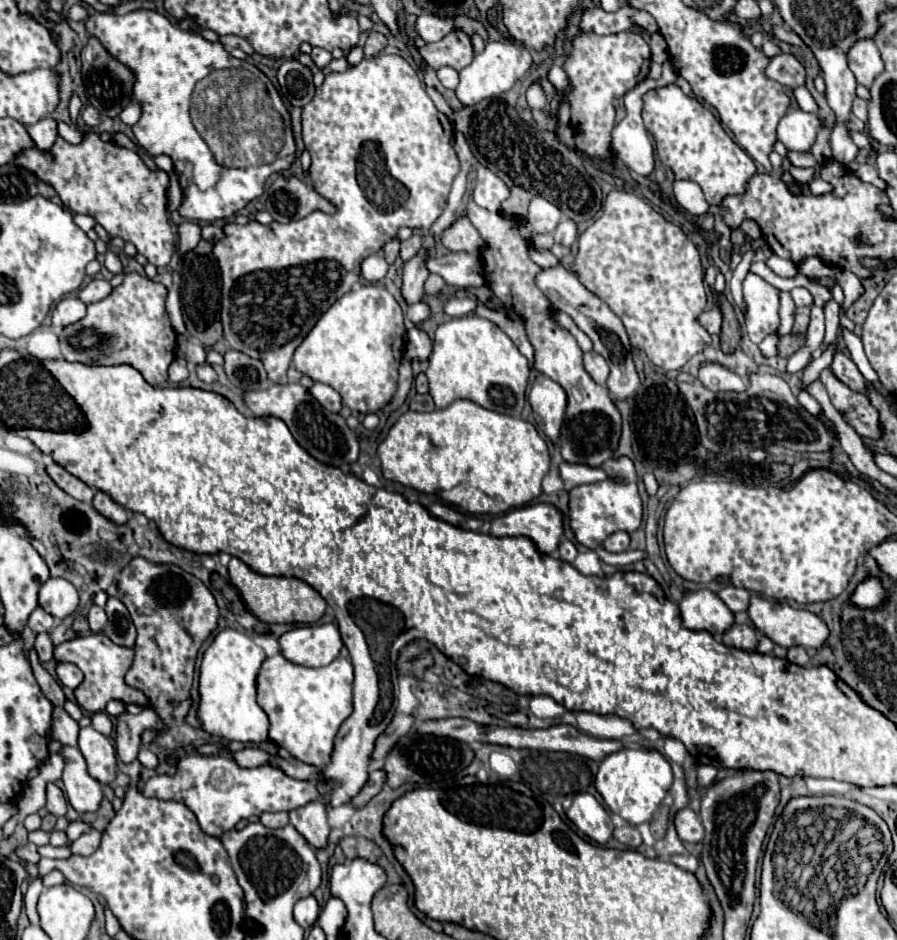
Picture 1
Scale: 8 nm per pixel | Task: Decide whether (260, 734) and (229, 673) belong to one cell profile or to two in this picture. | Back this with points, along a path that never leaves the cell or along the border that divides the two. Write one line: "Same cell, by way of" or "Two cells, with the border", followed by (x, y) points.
Same cell, by way of (247, 684)

